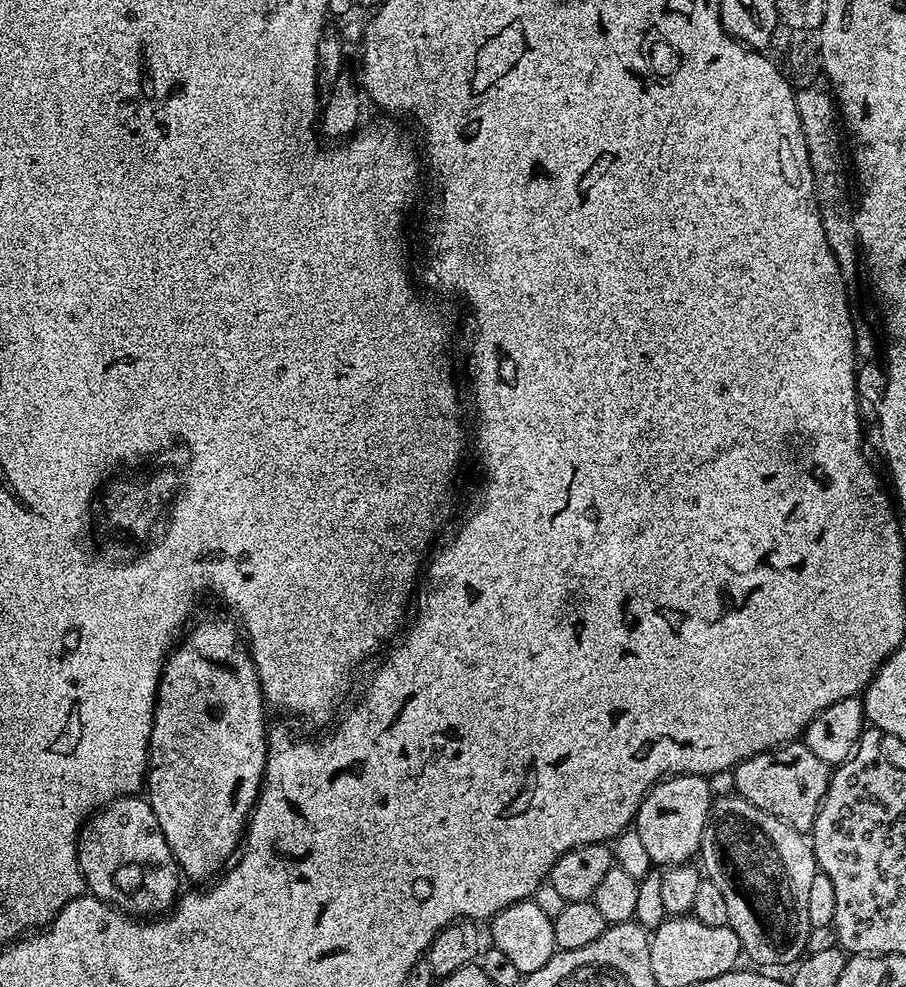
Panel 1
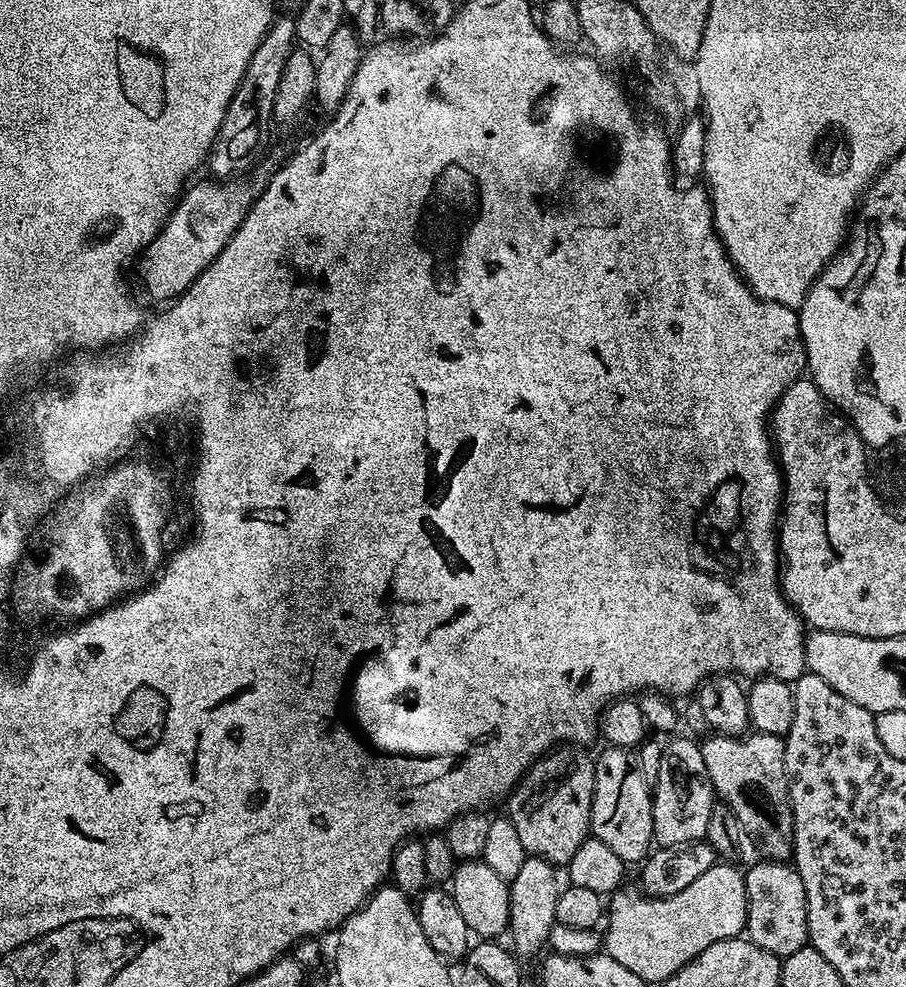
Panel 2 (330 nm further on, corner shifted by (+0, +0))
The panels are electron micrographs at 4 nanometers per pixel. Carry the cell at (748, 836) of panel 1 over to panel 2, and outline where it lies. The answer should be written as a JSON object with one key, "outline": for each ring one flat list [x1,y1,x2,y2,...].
{"outline":[[757,731,738,736,712,734,700,744,700,749,715,799,733,811,741,833,760,844,761,857,791,861,794,822,788,797,783,739]]}

